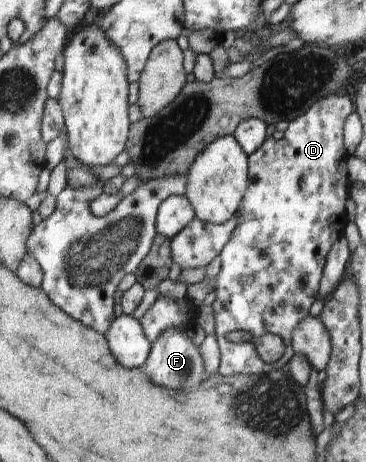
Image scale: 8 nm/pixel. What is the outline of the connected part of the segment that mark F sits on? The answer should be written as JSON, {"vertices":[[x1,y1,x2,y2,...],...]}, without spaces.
{"vertices":[[177,327,166,328,156,341,151,343,142,370,156,385,170,387,170,389,184,389,184,391,200,387,201,383,208,378,203,368,199,348,192,343,191,337,186,332,182,332,182,329]]}

